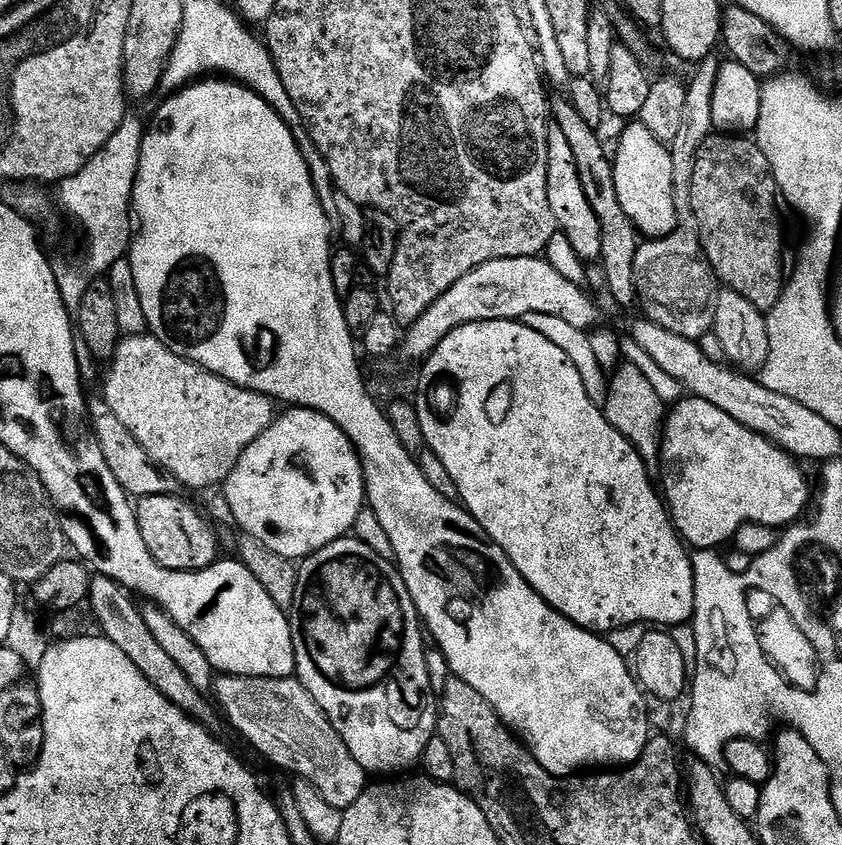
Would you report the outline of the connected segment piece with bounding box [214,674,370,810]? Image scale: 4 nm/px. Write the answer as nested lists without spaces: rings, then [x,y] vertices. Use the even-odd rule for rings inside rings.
[[[220,674],[217,675],[214,685],[214,698],[218,703],[219,711],[223,715],[224,712],[228,715],[229,722],[238,728],[270,763],[277,764],[288,772],[296,772],[292,774],[310,782],[310,786],[314,786],[314,790],[318,790],[318,794],[322,794],[322,798],[326,798],[330,806],[346,809],[354,802],[358,802],[358,798],[368,787],[369,773],[364,772],[362,766],[358,766],[358,762],[354,762],[354,754],[350,754],[338,730],[334,730],[334,726],[326,718],[318,702],[314,702],[310,693],[300,685],[299,679]]]

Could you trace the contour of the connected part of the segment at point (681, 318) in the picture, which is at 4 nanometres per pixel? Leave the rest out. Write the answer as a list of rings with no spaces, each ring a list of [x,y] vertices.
[[[677,230],[657,240],[641,243],[634,258],[634,286],[638,308],[641,308],[643,319],[662,326],[662,330],[670,330],[670,334],[678,334],[687,340],[703,341],[714,329],[714,310],[718,302],[721,285],[716,279],[704,251],[700,249],[700,238],[695,231]]]

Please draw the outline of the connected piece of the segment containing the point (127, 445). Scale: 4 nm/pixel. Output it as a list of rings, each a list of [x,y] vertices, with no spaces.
[[[89,397],[87,399],[89,424],[92,427],[93,436],[102,450],[102,456],[106,460],[107,466],[114,473],[114,478],[118,479],[118,484],[122,486],[124,492],[129,497],[139,498],[141,496],[153,496],[154,494],[166,494],[167,496],[179,493],[182,485],[174,474],[170,474],[160,464],[155,464],[146,454],[146,450],[137,439],[127,430],[122,422],[118,421],[117,415],[110,410],[110,406],[101,397]]]

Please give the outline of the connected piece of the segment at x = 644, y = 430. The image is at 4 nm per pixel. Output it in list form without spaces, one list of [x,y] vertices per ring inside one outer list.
[[[621,363],[609,377],[606,402],[602,406],[604,417],[623,437],[631,442],[644,464],[652,470],[659,465],[660,438],[666,418],[666,404],[661,400],[638,366]]]

